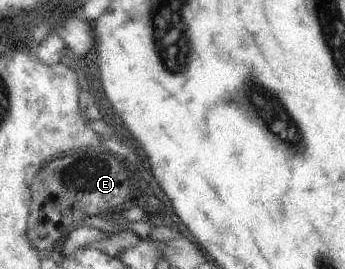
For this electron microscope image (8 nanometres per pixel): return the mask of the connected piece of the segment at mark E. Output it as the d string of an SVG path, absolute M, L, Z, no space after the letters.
M79 148L47 161L31 179L26 218L26 237L38 253L56 253L67 234L87 221L87 217L107 216L120 211L129 193L129 175L119 157L101 148Z

